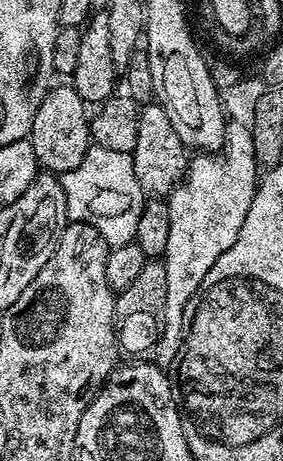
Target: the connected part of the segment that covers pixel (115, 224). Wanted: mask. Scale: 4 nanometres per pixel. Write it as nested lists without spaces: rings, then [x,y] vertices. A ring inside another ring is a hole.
[[[93,145],[87,151],[87,155],[83,155],[83,163],[79,163],[79,167],[75,167],[71,171],[60,174],[59,180],[63,187],[63,195],[67,195],[67,211],[70,222],[82,221],[95,227],[95,231],[99,231],[105,244],[110,247],[125,245],[128,241],[136,238],[139,215],[145,206],[147,194],[141,188],[139,179],[135,179],[135,167],[130,154],[123,151],[107,151],[107,147]]]

